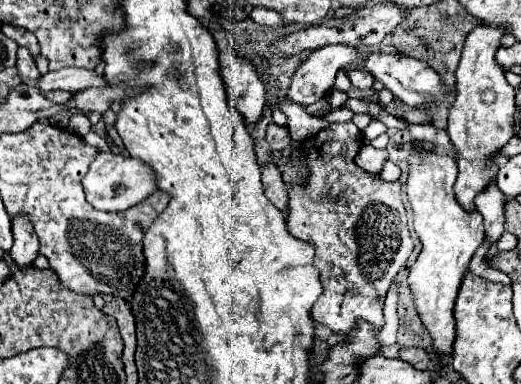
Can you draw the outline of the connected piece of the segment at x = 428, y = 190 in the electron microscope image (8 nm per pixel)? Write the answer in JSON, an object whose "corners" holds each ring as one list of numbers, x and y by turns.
{"corners":[[412,153,410,155,410,177,406,183,406,195,408,201,412,205,414,211,414,231,422,243,422,249,414,261,414,265,410,267,408,273,408,285,414,297,414,307,428,331,428,335,432,337,432,349,434,353,438,353,438,363,440,365,448,365,448,357,452,355,452,343,456,339,456,319,454,319,454,303,458,297,458,289,462,285,462,279,468,271,468,263,474,257,476,249,482,245,484,241,484,227,482,227,482,219,480,213,466,213,456,197,454,197,454,181,456,181,458,169,456,169,456,159,452,155,436,155,432,153]]}

